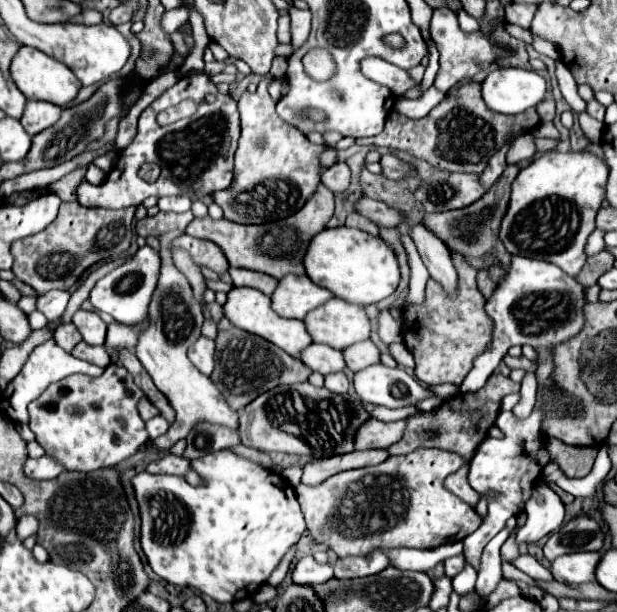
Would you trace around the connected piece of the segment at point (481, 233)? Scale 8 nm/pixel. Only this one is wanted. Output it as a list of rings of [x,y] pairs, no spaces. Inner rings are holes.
[[[507,165],[503,175],[493,183],[493,187],[473,205],[457,209],[457,211],[445,211],[445,213],[431,213],[425,217],[425,225],[435,231],[435,235],[439,235],[439,239],[443,239],[443,243],[447,243],[447,247],[455,253],[461,253],[477,271],[487,269],[493,263],[501,263],[503,267],[509,265],[511,255],[507,253],[507,249],[503,247],[503,243],[499,243],[497,231],[499,231],[499,223],[503,219],[503,211],[507,211],[507,199],[509,199],[509,189],[513,179],[519,173],[519,165]]]

